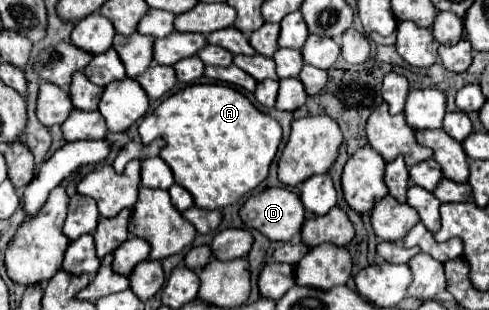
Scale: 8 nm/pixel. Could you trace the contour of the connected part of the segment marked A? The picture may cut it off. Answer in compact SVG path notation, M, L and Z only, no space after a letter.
M189 85L169 95L151 115L139 123L139 135L143 143L153 139L165 139L165 147L159 157L171 167L175 183L185 187L199 209L223 209L225 205L237 203L245 193L253 191L269 173L269 165L281 143L281 125L261 113L245 95L227 85Z

